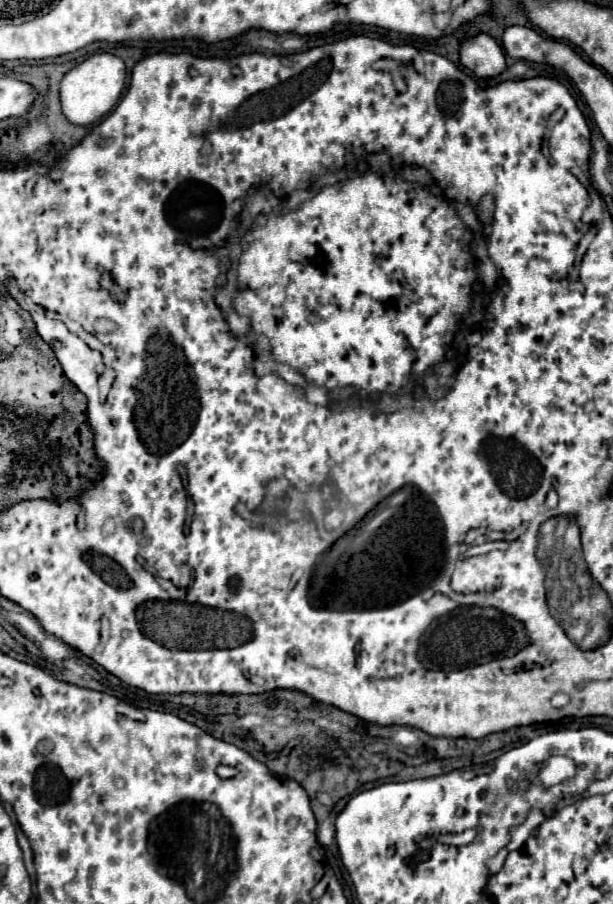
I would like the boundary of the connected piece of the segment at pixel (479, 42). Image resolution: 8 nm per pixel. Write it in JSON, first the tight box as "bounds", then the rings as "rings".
{"bounds":[461,34,505,80],"rings":[[[479,34],[461,44],[461,64],[477,78],[489,80],[505,70],[505,54],[495,38]]]}

